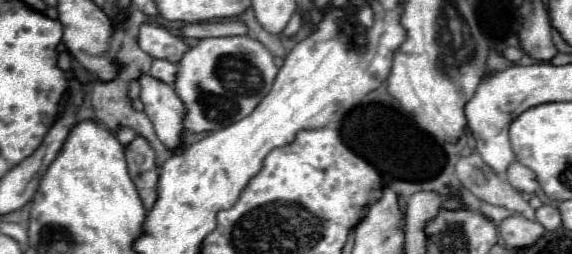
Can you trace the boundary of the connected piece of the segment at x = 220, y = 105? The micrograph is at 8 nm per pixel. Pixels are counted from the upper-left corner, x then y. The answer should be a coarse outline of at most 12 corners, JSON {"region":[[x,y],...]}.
{"region":[[256,39],[190,47],[174,91],[192,133],[224,129],[268,95],[278,67]]}

